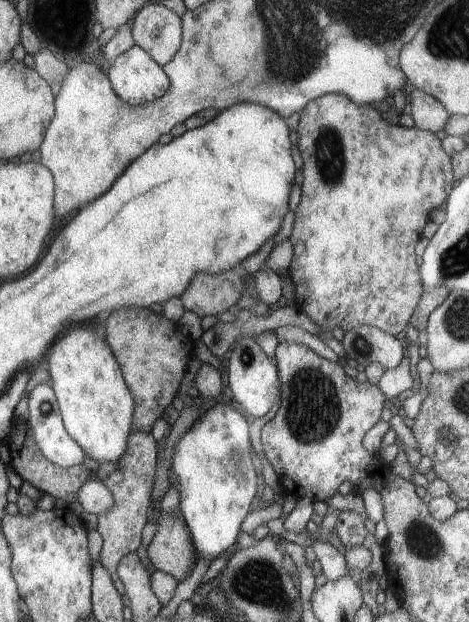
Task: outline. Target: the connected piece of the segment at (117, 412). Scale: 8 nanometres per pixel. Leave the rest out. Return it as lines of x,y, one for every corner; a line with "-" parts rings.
76,324
72,328
66,328
64,336
60,336
56,344
52,344
47,350
46,362
48,362
50,386
54,391
66,432
80,445
91,465
116,462
123,455
126,439
131,433
130,423
135,402
107,342
97,338
92,327

